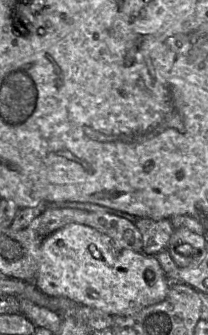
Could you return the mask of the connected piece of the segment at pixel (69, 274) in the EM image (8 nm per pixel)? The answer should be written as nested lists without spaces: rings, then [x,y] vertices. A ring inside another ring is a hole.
[[[82,224],[66,225],[43,240],[33,283],[45,295],[65,297],[111,316],[133,315],[162,302],[169,289],[169,281],[155,256],[117,249],[107,235]],[[147,270],[154,273],[150,281],[145,279]]]

